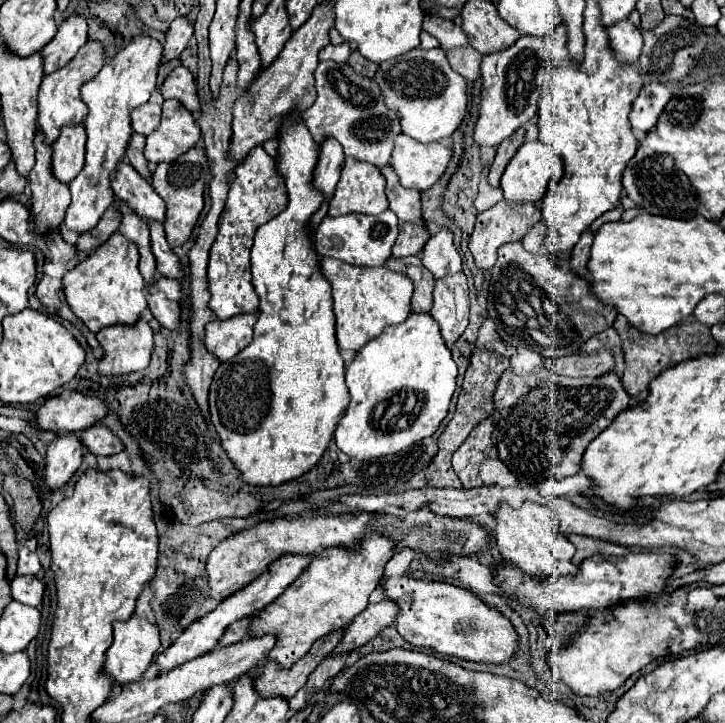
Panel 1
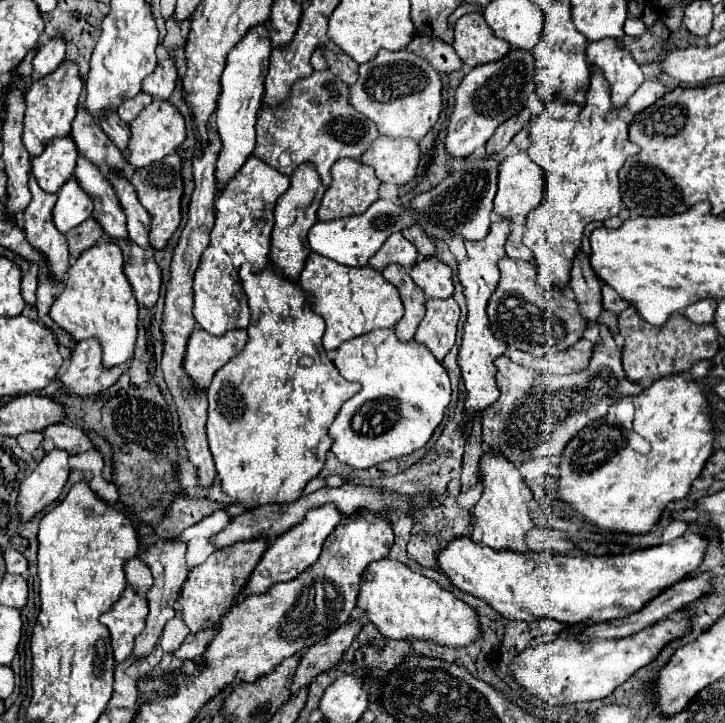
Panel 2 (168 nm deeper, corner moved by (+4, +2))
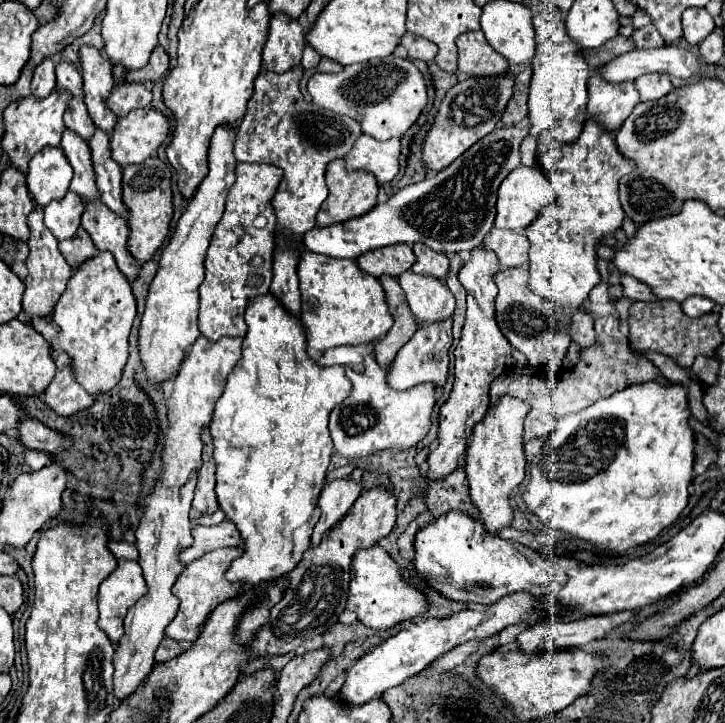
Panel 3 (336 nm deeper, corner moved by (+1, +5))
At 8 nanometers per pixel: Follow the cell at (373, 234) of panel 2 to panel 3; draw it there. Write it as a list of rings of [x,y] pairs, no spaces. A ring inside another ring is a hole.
[[[498,124],[490,136],[484,136],[484,140],[476,142],[460,160],[454,160],[448,168],[440,170],[438,174],[430,176],[428,180],[416,182],[412,186],[406,186],[398,190],[394,196],[390,196],[384,204],[378,204],[372,208],[372,212],[348,220],[344,224],[332,224],[326,228],[312,228],[304,234],[304,246],[310,252],[324,254],[330,258],[350,258],[356,260],[360,254],[374,250],[374,248],[384,248],[392,244],[416,244],[422,242],[428,248],[446,254],[446,252],[464,252],[464,250],[474,250],[480,246],[480,240],[490,232],[494,218],[496,218],[496,192],[502,180],[520,164],[520,142],[528,136],[528,124],[526,126],[502,126]]]

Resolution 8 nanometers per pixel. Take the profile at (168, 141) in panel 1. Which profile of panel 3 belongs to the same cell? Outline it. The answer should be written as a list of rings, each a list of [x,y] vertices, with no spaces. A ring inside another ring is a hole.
[[[140,108],[124,118],[118,118],[110,134],[112,158],[124,168],[128,164],[142,164],[170,134],[170,118],[158,110]]]

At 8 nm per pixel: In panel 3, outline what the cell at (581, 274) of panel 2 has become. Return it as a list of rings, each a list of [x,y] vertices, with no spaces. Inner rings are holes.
[[[576,310],[572,314],[572,326],[570,326],[570,336],[572,342],[582,344],[582,350],[588,348],[594,342],[594,324],[592,316],[586,310]]]

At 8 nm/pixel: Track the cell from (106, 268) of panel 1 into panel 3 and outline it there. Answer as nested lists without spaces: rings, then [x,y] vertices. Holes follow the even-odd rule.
[[[100,252],[86,260],[68,280],[52,312],[52,322],[58,326],[54,344],[70,356],[76,382],[84,386],[88,394],[96,396],[110,392],[120,382],[122,368],[128,360],[128,334],[134,318],[136,302],[130,282],[118,270],[110,252]]]

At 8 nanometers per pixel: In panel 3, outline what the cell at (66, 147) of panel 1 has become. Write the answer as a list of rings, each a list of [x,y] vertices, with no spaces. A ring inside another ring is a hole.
[[[44,148],[30,160],[30,172],[26,176],[28,190],[36,204],[46,206],[52,200],[58,200],[68,192],[72,180],[72,168],[64,160],[60,148]]]

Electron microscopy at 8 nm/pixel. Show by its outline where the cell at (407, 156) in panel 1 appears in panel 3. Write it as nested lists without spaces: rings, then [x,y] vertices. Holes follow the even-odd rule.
[[[362,134],[344,156],[344,162],[348,170],[370,172],[378,184],[386,184],[398,174],[398,154],[400,140],[378,142]]]

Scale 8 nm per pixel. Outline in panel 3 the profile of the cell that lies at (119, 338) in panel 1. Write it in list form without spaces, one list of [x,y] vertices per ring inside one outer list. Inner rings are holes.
[[[62,352],[54,358],[54,362],[56,362],[56,374],[52,382],[46,386],[42,402],[58,416],[72,416],[88,408],[94,398],[88,396],[88,392],[84,392],[80,384],[76,384],[76,378],[68,368],[68,356],[64,356]]]

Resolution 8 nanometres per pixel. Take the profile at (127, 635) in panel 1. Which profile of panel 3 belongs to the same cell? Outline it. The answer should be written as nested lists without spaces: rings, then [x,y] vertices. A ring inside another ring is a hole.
[[[118,560],[116,570],[100,584],[100,628],[108,634],[112,644],[124,634],[122,622],[128,612],[146,594],[142,568],[134,560]]]

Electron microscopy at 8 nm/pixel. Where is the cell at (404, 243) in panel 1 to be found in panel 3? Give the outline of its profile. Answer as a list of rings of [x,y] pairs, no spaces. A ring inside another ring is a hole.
[[[398,244],[364,252],[362,256],[358,256],[356,264],[362,272],[380,278],[384,274],[400,276],[402,272],[412,268],[412,260],[414,260],[412,248],[408,244]]]

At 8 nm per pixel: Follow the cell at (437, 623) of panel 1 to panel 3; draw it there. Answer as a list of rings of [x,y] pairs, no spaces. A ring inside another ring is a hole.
[[[378,544],[358,550],[352,558],[350,568],[352,570],[350,570],[346,610],[356,612],[358,620],[364,626],[374,630],[388,630],[398,622],[420,616],[422,612],[428,610],[428,602],[424,594],[418,590],[418,586],[408,580],[402,580],[396,564],[392,564],[392,558]]]

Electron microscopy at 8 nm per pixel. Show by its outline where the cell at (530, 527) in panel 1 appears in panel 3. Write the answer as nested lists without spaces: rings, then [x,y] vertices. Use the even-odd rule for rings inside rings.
[[[500,396],[498,404],[490,404],[484,418],[472,428],[468,448],[466,448],[466,480],[470,488],[472,502],[480,510],[480,518],[490,534],[500,528],[510,526],[512,506],[510,494],[524,480],[524,448],[522,448],[522,424],[530,406],[514,396]]]

